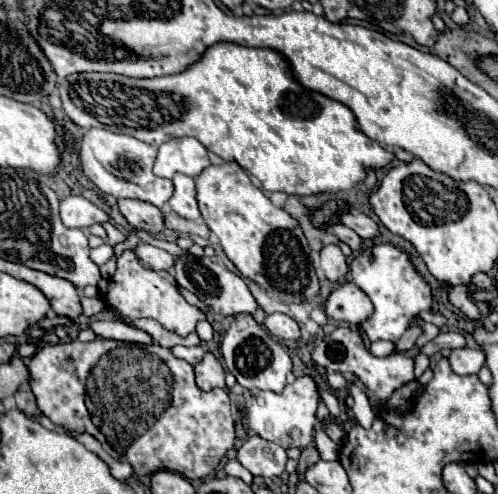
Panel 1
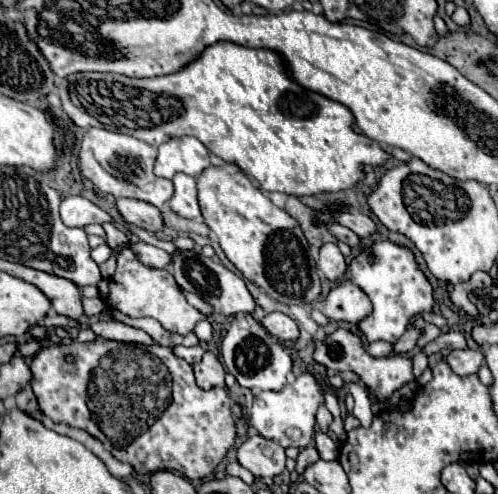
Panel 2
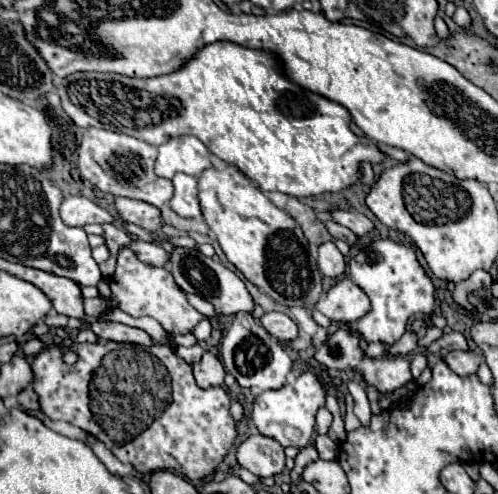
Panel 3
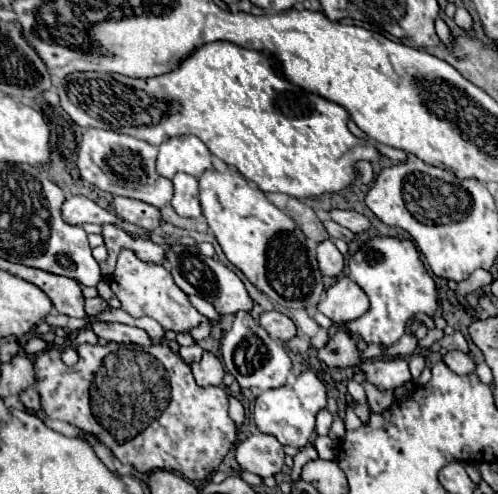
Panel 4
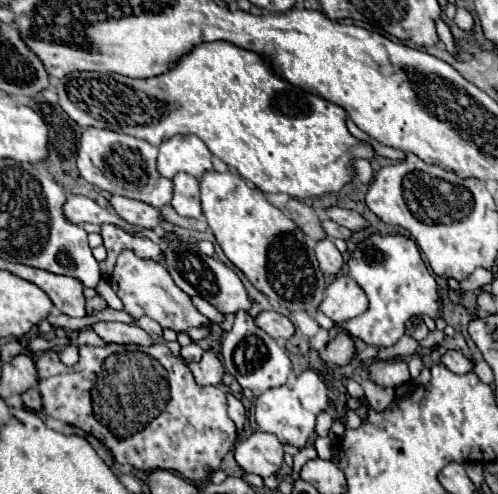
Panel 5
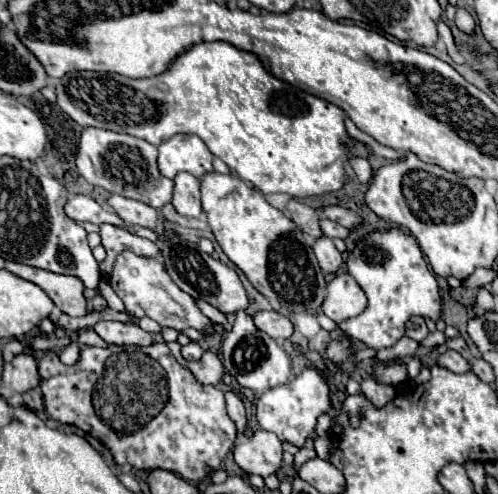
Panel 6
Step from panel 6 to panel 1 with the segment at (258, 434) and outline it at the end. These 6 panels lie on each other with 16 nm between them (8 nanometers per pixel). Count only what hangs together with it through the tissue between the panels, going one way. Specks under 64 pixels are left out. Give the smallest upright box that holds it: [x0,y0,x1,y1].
[238,436,286,478]

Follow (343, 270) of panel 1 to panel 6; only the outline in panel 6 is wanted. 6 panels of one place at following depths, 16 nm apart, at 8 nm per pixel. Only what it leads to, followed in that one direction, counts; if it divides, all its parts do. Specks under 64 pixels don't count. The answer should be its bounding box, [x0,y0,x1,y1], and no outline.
[314,238,342,274]

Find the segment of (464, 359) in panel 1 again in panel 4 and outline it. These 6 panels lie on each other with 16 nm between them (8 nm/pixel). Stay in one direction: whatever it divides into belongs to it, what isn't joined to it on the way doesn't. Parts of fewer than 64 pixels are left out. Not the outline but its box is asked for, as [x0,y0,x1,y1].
[442,350,480,376]

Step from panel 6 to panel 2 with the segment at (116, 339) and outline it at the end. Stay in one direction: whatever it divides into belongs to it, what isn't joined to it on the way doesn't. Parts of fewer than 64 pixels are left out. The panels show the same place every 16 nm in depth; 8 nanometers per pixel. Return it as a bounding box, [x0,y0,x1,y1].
[90,320,152,346]

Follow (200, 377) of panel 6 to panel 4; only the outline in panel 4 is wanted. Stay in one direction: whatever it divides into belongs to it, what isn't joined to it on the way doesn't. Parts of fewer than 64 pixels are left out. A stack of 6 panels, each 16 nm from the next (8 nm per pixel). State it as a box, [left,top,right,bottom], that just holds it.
[190,352,226,388]

